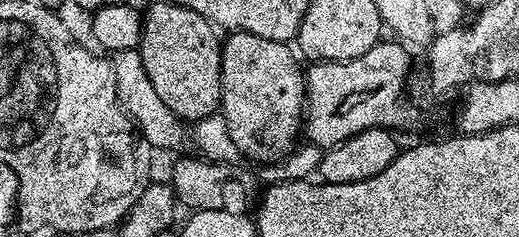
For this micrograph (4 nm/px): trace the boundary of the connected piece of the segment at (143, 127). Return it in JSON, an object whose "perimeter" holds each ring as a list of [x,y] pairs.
{"perimeter":[[[140,49],[118,50],[112,55],[111,61],[117,81],[118,103],[133,119],[154,151],[181,150],[184,146],[194,146],[198,150],[196,153],[208,162],[237,164],[242,161],[243,156],[239,152],[239,148],[235,148],[235,144],[227,132],[225,118],[221,113],[200,118],[198,122],[188,126],[182,119],[176,118],[171,112],[171,108],[167,108],[167,104],[163,104],[163,100],[159,100],[155,87],[151,85],[151,80],[147,80],[147,72],[143,72]]]}

